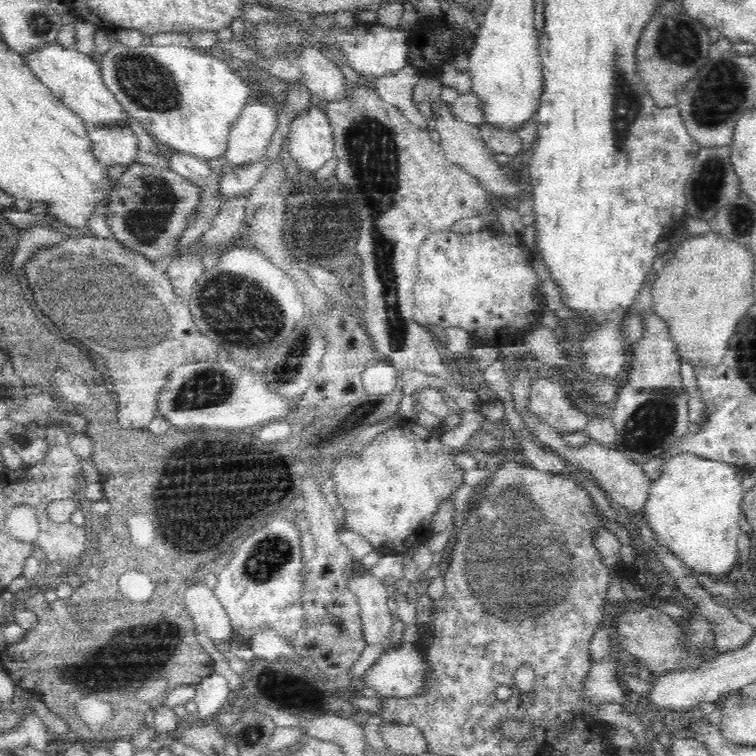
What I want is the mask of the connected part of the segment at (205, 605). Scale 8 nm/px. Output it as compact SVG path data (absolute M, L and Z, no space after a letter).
M192 584L187 588L185 603L190 616L195 622L195 629L208 636L215 644L220 656L229 653L229 641L234 638L231 620L224 605L206 584Z

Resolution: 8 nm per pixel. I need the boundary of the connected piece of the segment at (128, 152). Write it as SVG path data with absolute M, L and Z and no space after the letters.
M93 126L86 130L92 157L108 166L128 166L135 162L138 137L128 127Z

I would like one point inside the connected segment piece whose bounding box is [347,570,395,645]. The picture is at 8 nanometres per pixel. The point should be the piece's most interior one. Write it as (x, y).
(372, 594)

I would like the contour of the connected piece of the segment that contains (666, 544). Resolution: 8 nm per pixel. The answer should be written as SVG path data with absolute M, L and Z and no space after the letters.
M678 454L662 467L662 476L651 485L642 513L654 533L656 543L688 567L696 576L704 574L726 578L737 570L740 529L740 500L744 496L742 477L745 472L736 465Z

